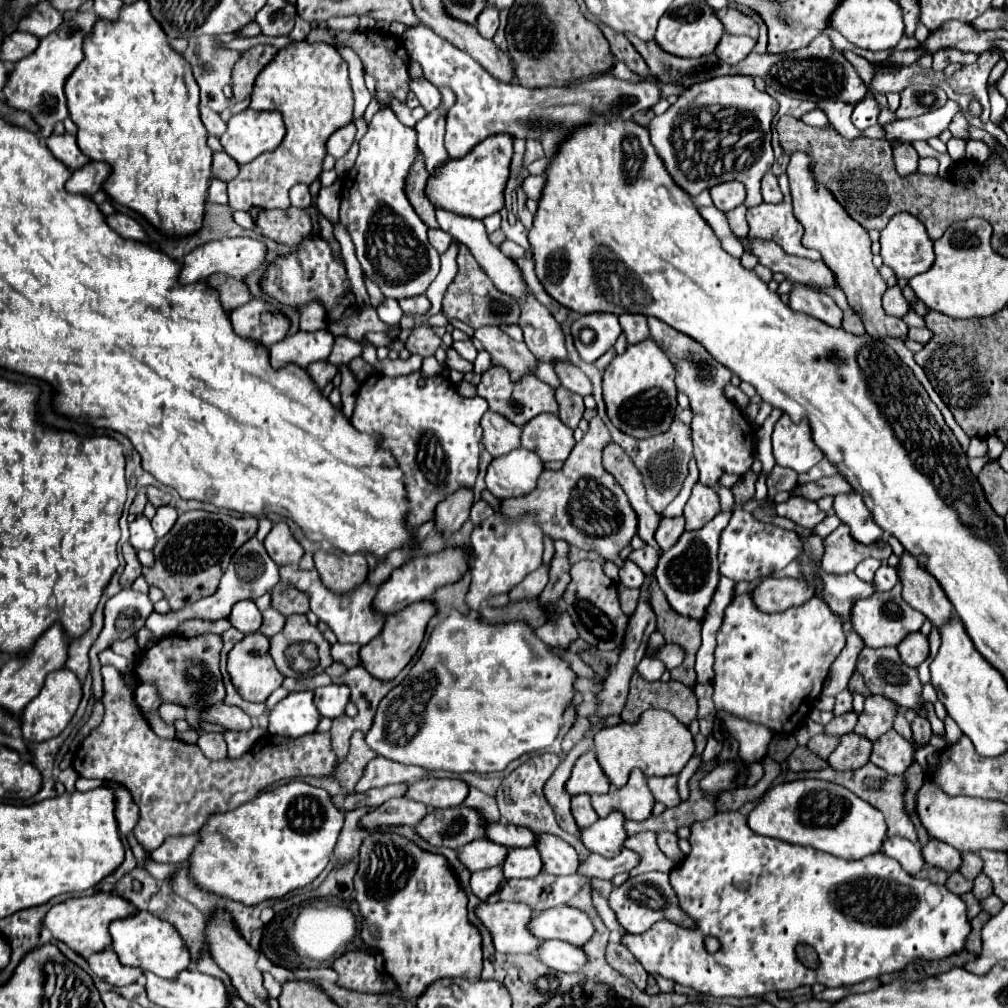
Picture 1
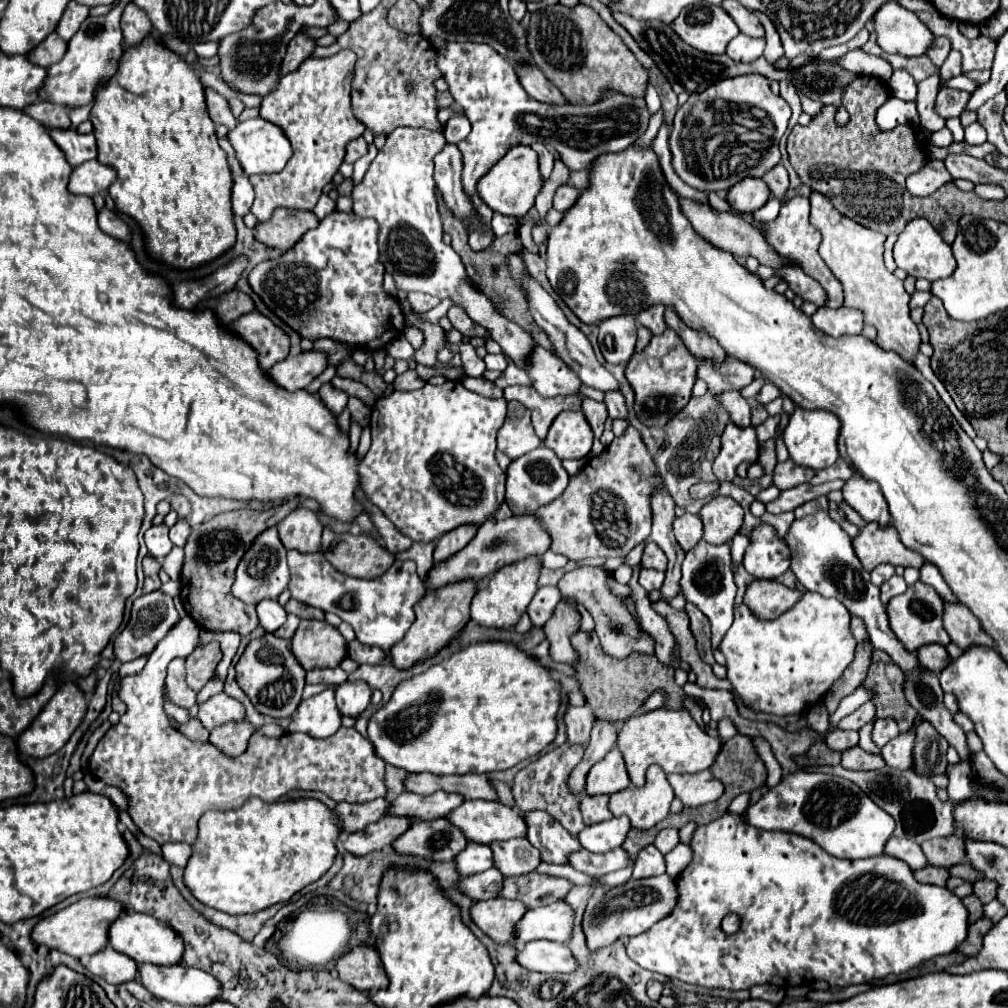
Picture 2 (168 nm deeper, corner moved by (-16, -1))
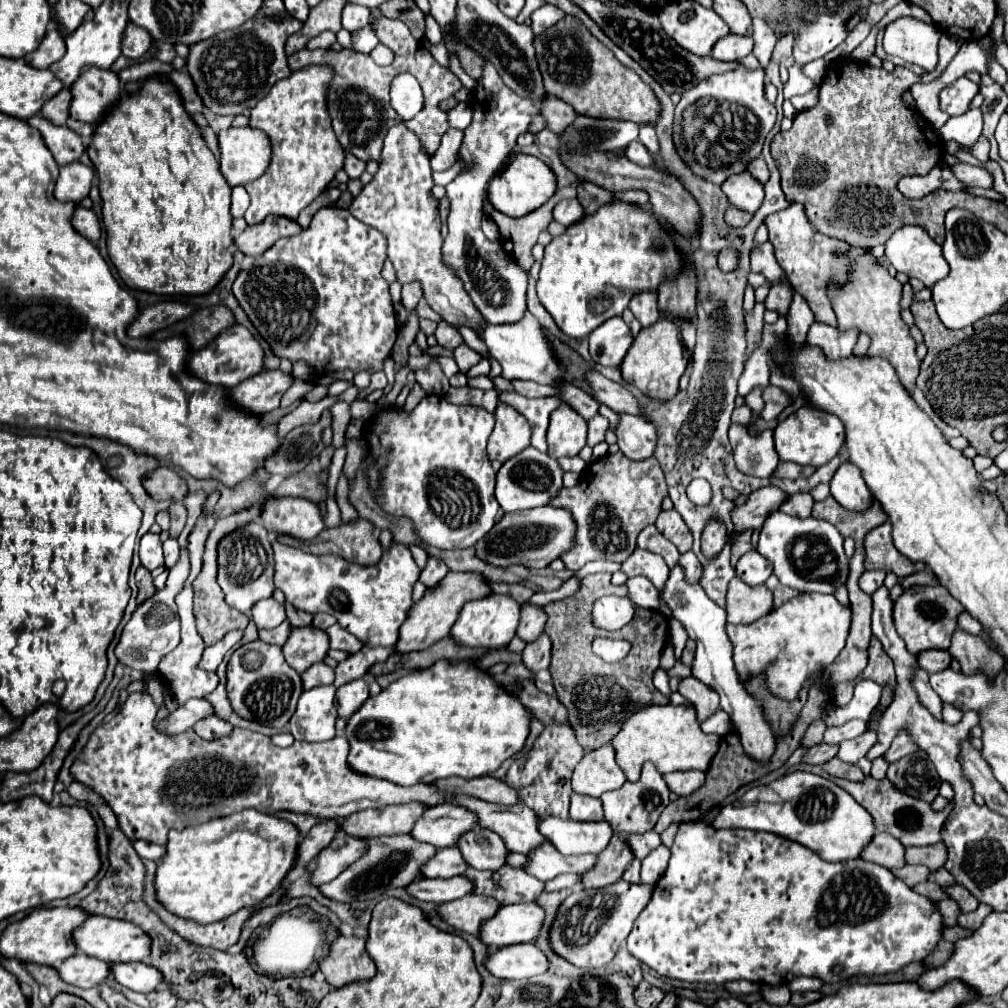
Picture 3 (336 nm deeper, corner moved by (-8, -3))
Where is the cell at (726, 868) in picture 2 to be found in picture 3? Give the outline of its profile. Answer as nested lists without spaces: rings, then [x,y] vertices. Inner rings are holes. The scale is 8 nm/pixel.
[[[684,822],[680,824],[680,830],[676,834],[676,840],[672,844],[672,858],[670,858],[670,872],[666,870],[664,876],[658,882],[658,888],[654,888],[650,904],[642,910],[640,920],[634,922],[634,928],[628,936],[628,952],[636,956],[642,964],[656,970],[660,976],[678,978],[684,982],[706,982],[706,984],[718,984],[724,986],[734,980],[750,980],[756,984],[770,984],[770,986],[782,986],[792,982],[798,976],[818,976],[826,984],[842,982],[852,976],[878,976],[888,972],[898,972],[910,962],[922,962],[932,948],[936,948],[944,924],[942,914],[936,908],[932,900],[926,896],[920,896],[912,888],[908,888],[900,878],[894,878],[894,874],[888,868],[882,868],[880,864],[870,864],[868,860],[854,858],[846,862],[828,862],[820,860],[816,852],[808,852],[808,848],[800,848],[800,844],[792,844],[792,840],[784,840],[782,836],[772,836],[768,832],[748,832],[748,830],[716,830],[710,824],[704,822]],[[842,966],[840,974],[834,974],[832,968]]]

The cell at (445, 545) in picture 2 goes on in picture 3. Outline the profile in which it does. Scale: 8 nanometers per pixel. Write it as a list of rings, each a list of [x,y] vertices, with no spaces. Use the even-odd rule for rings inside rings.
[[[430,556],[426,568],[424,568],[422,574],[420,574],[420,580],[422,580],[428,588],[432,588],[432,586],[436,586],[446,574],[448,574],[448,566],[444,564],[444,560],[440,560],[440,558],[436,558],[436,556]]]

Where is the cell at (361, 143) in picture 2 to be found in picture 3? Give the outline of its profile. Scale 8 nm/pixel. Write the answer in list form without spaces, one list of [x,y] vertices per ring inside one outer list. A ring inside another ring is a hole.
[[[346,154],[346,160],[344,160],[344,172],[346,172],[350,178],[360,178],[360,174],[364,172],[364,168],[366,168],[366,162],[360,162],[356,156]]]

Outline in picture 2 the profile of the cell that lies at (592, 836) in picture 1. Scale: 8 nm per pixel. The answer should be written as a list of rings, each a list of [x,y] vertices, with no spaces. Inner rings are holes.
[[[610,818],[606,822],[598,822],[592,826],[584,826],[578,832],[578,842],[588,852],[608,852],[612,848],[622,846],[626,834],[630,830],[628,818]]]

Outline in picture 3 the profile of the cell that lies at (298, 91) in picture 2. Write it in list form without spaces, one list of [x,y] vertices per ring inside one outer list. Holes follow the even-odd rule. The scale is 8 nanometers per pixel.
[[[312,64],[280,80],[252,108],[250,126],[268,134],[272,142],[272,162],[258,180],[252,180],[244,186],[252,200],[244,214],[250,226],[262,222],[268,214],[280,214],[296,220],[300,210],[318,198],[334,174],[342,168],[344,148],[336,140],[326,104],[330,82],[332,68],[324,68],[324,64]]]

